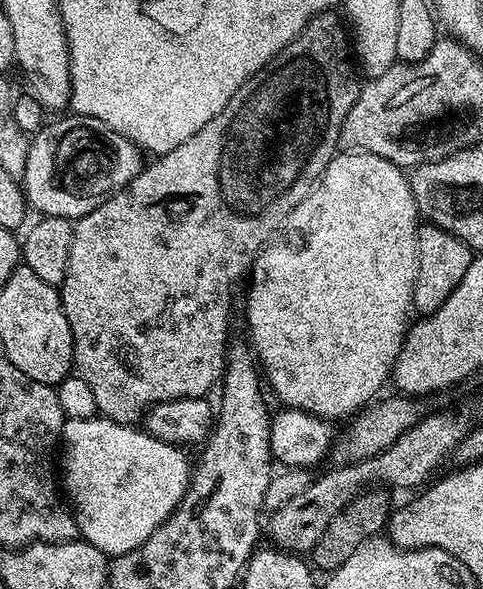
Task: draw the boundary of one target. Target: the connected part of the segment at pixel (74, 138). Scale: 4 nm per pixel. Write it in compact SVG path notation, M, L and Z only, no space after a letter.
M60 115L57 121L49 120L31 134L26 155L26 167L22 178L24 199L37 214L45 217L67 217L79 219L94 211L106 199L110 199L122 187L129 185L140 174L146 164L145 154L139 145L118 135L106 123L93 117L79 115Z

